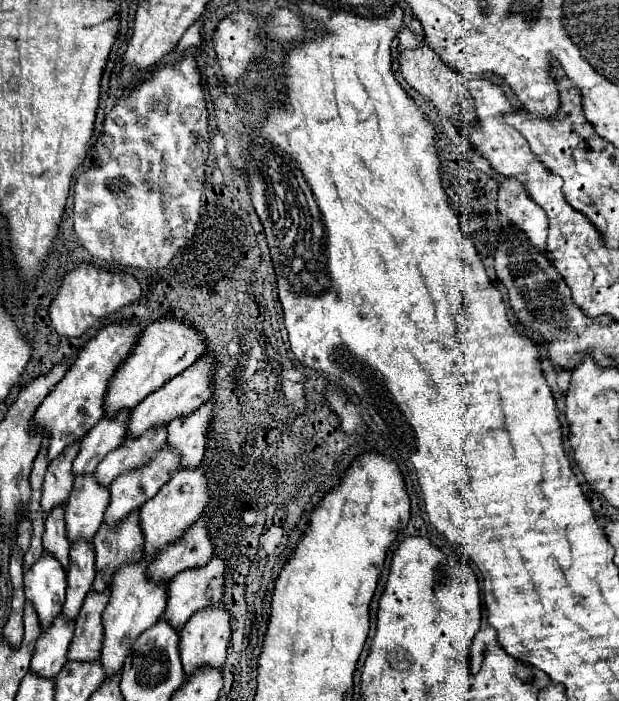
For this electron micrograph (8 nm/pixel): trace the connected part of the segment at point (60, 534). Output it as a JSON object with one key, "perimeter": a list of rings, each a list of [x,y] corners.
{"perimeter":[[[64,504],[54,506],[54,510],[50,510],[46,514],[46,530],[44,530],[44,548],[46,552],[54,554],[58,558],[58,562],[64,566],[64,570],[68,568],[68,536],[66,536],[66,526],[64,526]]]}

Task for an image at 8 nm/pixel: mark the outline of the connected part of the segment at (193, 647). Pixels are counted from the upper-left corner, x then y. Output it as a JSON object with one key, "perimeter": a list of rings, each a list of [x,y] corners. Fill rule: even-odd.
{"perimeter":[[[206,606],[198,610],[180,630],[180,658],[186,674],[202,666],[222,668],[226,662],[226,646],[230,640],[230,612],[224,606]]]}

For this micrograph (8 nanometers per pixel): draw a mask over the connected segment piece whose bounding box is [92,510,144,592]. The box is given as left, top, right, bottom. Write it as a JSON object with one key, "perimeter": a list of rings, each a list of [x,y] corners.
{"perimeter":[[[138,510],[128,514],[120,526],[110,528],[108,524],[102,524],[92,544],[96,548],[96,578],[92,590],[104,592],[120,564],[138,562],[138,558],[142,558],[144,534],[140,530]]]}

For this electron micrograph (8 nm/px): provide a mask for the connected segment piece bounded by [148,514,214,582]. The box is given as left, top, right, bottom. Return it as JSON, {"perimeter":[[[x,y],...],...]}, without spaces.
{"perimeter":[[[202,514],[198,522],[194,522],[186,534],[166,546],[148,566],[148,576],[154,582],[172,580],[178,572],[204,566],[212,558],[212,538],[208,532],[208,516]]]}

